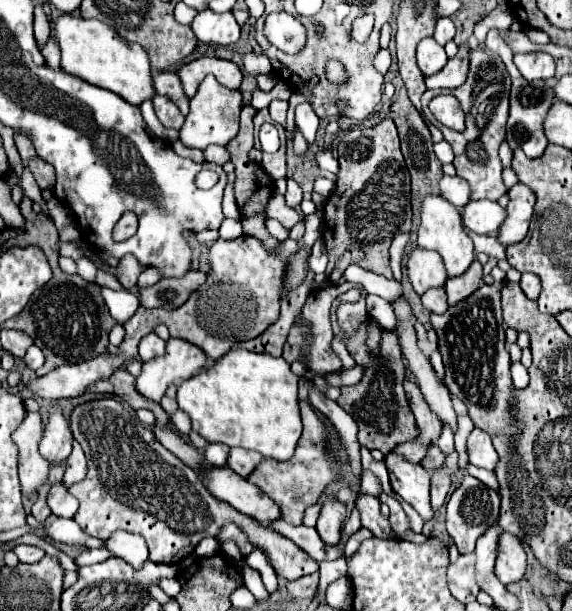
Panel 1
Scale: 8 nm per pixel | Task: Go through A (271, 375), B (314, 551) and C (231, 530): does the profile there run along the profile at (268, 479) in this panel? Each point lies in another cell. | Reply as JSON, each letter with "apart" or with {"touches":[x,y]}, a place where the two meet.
{"A":{"touches":[297,441]},"B":{"touches":[289,522]},"C":"apart"}

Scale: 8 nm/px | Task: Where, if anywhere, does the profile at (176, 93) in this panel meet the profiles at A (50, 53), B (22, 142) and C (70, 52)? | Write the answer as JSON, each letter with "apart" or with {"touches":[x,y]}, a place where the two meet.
{"A":"apart","B":"apart","C":{"touches":[152,83]}}

